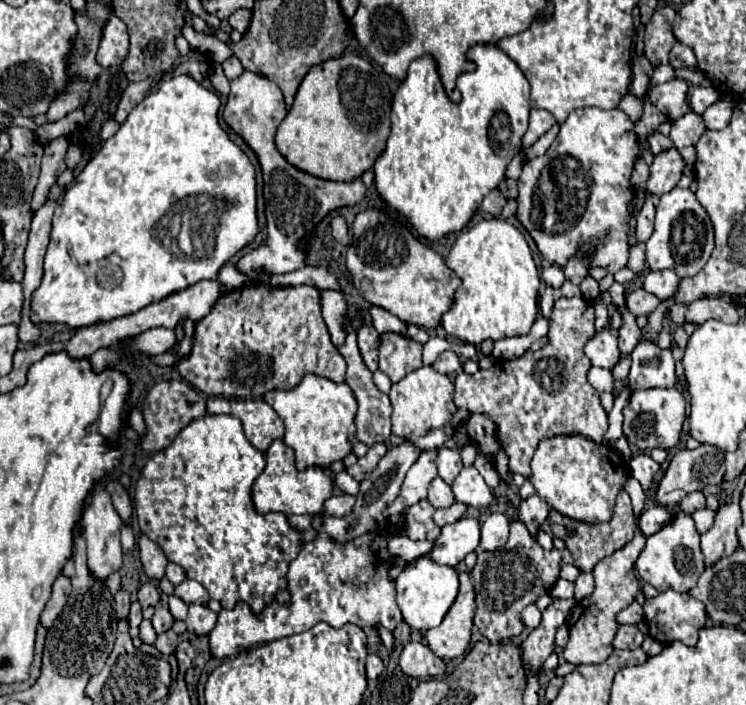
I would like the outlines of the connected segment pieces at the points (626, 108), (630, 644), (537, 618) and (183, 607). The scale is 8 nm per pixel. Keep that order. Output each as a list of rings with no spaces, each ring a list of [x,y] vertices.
[[[627,94],[621,102],[619,102],[619,106],[617,106],[619,110],[623,110],[631,120],[637,120],[639,116],[641,116],[641,110],[643,110],[643,104],[641,104],[641,100],[639,98],[633,98],[631,94]]]
[[[623,624],[619,626],[613,646],[615,648],[639,648],[645,640],[645,634],[637,628],[637,624]]]
[[[529,604],[529,606],[521,612],[521,618],[523,618],[523,624],[525,624],[527,628],[537,628],[539,622],[541,622],[541,612],[539,612],[539,608],[537,608],[535,604]]]
[[[175,594],[169,596],[169,610],[171,610],[175,620],[185,620],[187,618],[187,604],[181,598],[177,598]]]

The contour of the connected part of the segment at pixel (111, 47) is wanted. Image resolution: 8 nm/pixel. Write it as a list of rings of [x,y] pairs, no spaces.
[[[113,12],[109,14],[103,32],[101,32],[101,42],[97,50],[97,62],[105,68],[109,66],[119,66],[129,48],[129,36],[127,36],[127,26],[121,18],[117,18]]]

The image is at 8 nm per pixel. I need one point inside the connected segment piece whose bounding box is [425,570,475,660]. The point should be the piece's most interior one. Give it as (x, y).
(450, 640)

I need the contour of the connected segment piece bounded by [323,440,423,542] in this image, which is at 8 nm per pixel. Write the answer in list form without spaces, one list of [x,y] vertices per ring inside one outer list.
[[[403,440],[399,446],[393,446],[377,464],[377,468],[373,470],[373,474],[369,478],[365,478],[361,482],[361,490],[359,490],[359,496],[357,496],[357,504],[353,508],[353,514],[351,516],[345,516],[345,518],[325,518],[323,520],[323,528],[325,532],[329,532],[333,538],[341,540],[341,542],[347,542],[359,534],[363,534],[367,528],[379,528],[383,530],[385,526],[385,518],[381,516],[381,512],[397,498],[399,494],[399,488],[403,484],[403,478],[407,474],[407,470],[413,466],[413,462],[421,456],[421,448],[415,446],[413,440]]]

